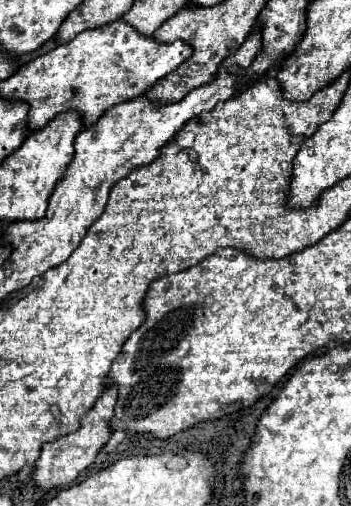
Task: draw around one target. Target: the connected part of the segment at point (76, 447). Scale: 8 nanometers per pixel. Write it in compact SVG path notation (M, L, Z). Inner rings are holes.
M109 386L105 390L105 394L95 402L95 406L81 418L81 428L73 434L65 434L55 438L53 442L47 442L41 450L41 456L35 464L35 482L43 488L43 490L51 490L57 486L65 486L71 484L81 470L85 470L95 456L99 454L99 450L105 446L105 442L111 438L111 418L115 412L115 404L117 404L117 386Z

